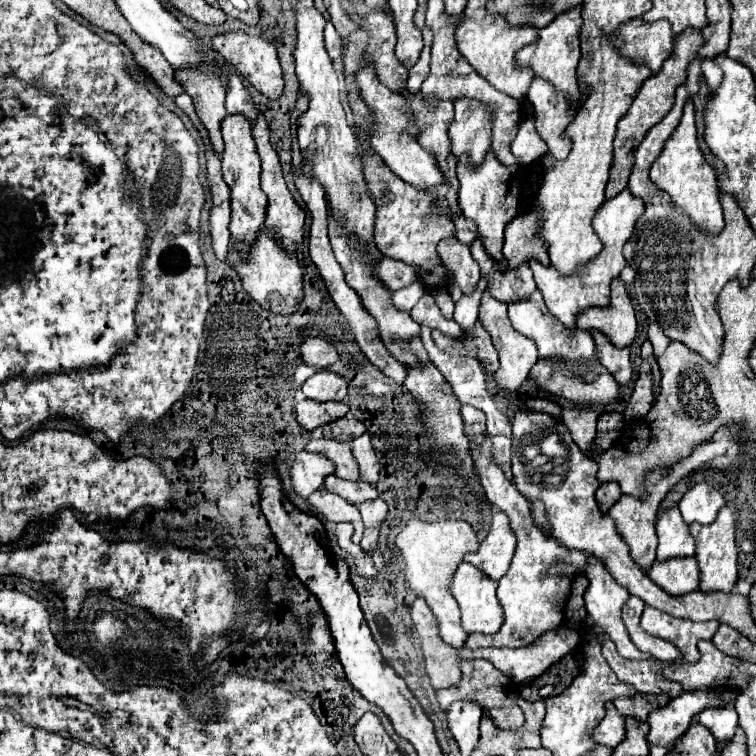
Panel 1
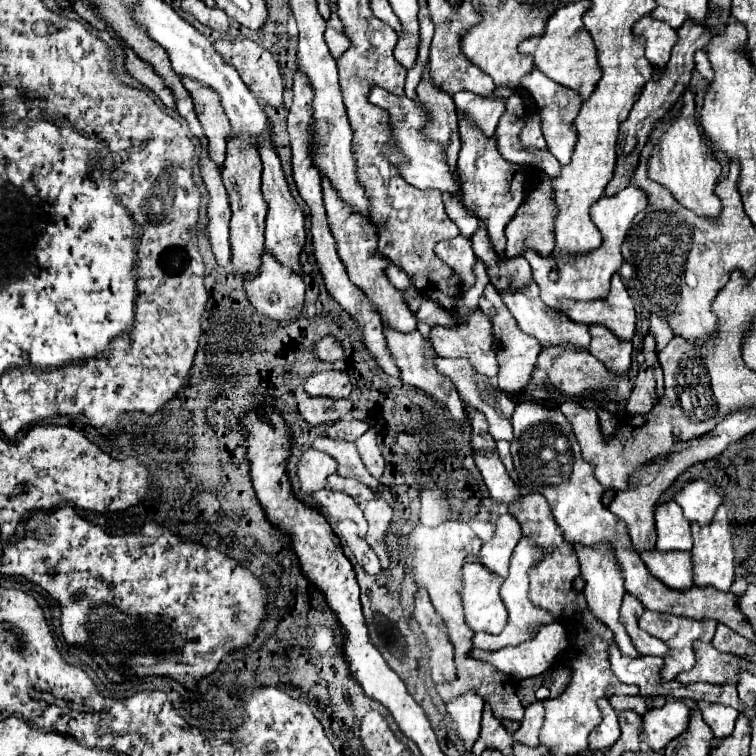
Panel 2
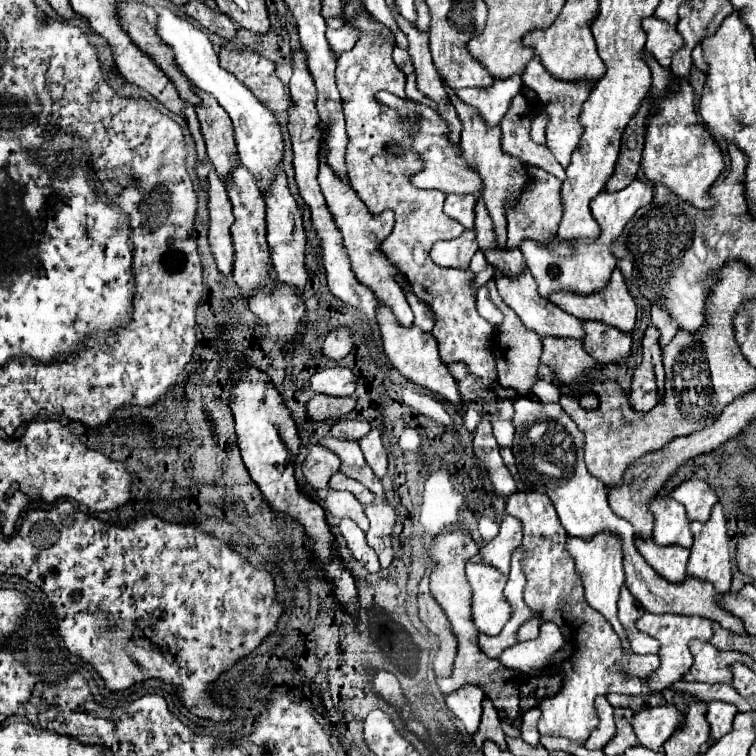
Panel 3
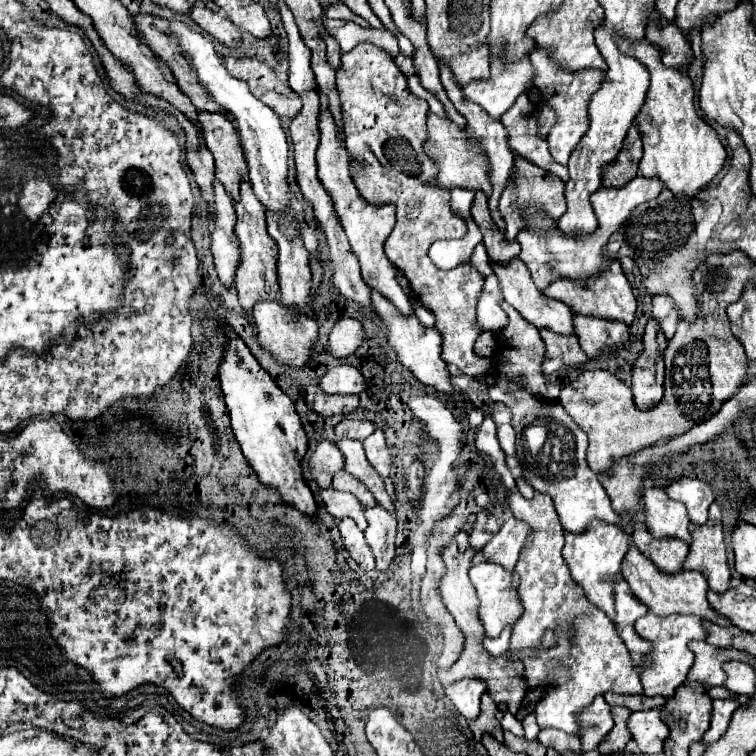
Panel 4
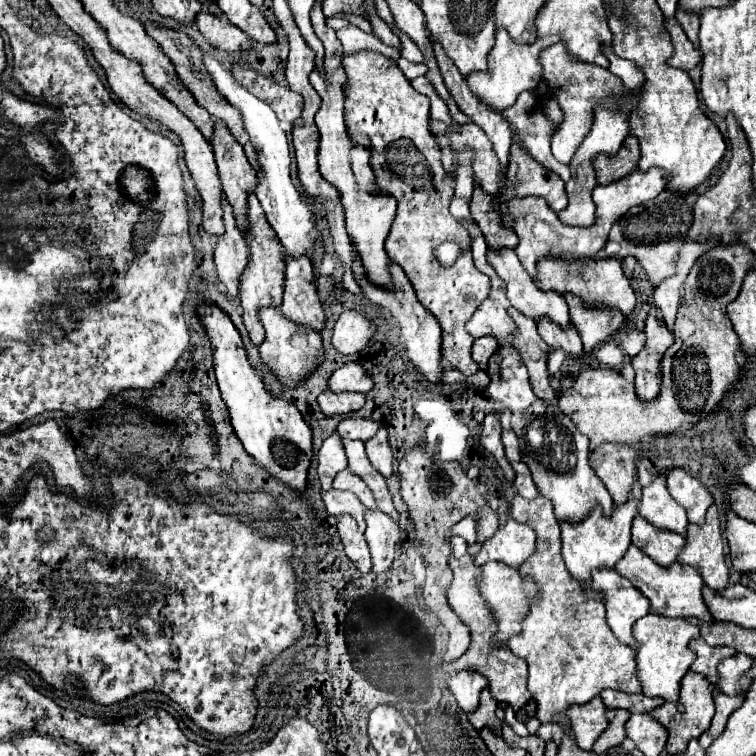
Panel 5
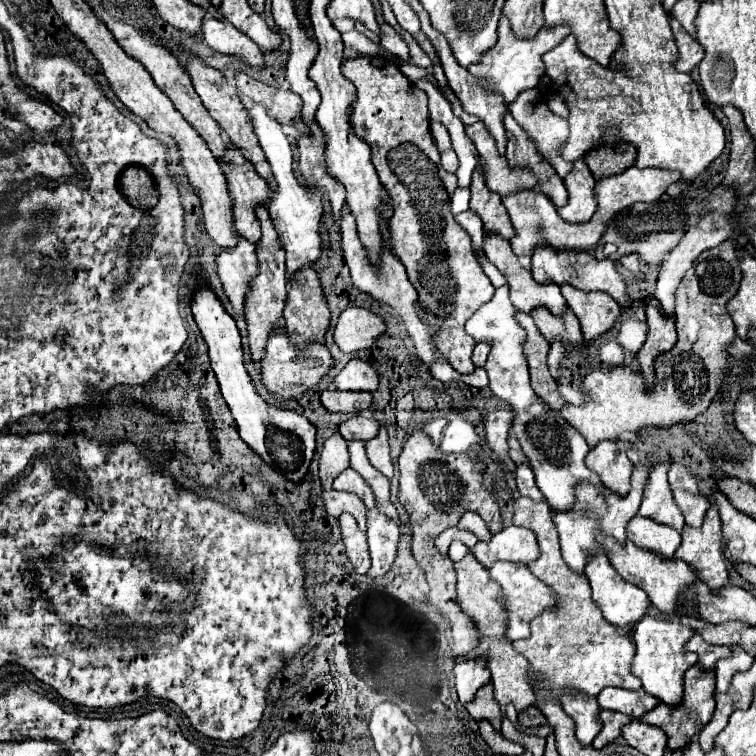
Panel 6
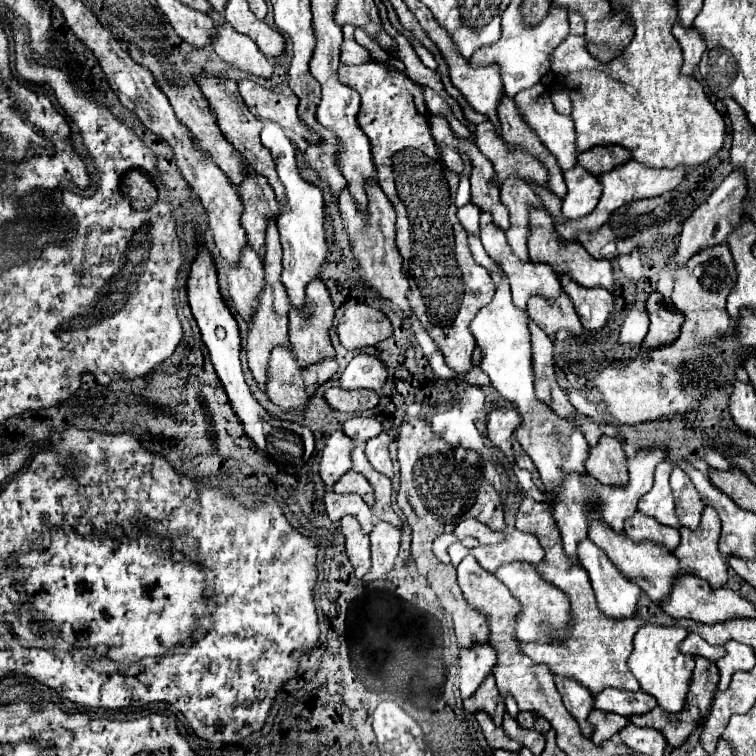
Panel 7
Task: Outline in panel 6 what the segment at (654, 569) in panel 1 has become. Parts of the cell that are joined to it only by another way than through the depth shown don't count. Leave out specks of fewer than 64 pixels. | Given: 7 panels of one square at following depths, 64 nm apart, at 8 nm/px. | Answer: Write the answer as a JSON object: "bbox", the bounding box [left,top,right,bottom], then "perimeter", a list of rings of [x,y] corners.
{"bbox":[626,516,680,558],"perimeter":[[[634,516],[626,526],[626,536],[640,548],[654,550],[664,558],[672,558],[676,548],[680,546],[680,532],[658,524],[644,516]]]}

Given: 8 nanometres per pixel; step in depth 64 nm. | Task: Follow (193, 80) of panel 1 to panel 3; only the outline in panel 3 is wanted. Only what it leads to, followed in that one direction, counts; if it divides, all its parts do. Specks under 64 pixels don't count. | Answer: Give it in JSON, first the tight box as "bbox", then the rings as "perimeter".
{"bbox":[196,88,240,182],"perimeter":[[[198,88],[196,92],[198,96],[202,96],[202,104],[196,106],[196,114],[202,126],[204,142],[208,148],[208,158],[212,160],[212,166],[218,178],[226,182],[232,170],[236,168],[236,164],[240,164],[238,152],[236,152],[234,128],[224,108],[220,108],[220,104],[212,100],[212,96],[204,96],[204,92],[200,92]]]}

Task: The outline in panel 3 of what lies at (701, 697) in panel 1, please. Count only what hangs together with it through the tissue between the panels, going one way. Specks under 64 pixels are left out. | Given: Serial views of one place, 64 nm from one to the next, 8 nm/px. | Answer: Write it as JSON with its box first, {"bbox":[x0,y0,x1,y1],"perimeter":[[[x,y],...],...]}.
{"bbox":[632,704,682,752],"perimeter":[[[672,704],[636,712],[632,718],[632,728],[638,744],[652,752],[662,752],[662,744],[682,724],[682,718],[682,712]]]}

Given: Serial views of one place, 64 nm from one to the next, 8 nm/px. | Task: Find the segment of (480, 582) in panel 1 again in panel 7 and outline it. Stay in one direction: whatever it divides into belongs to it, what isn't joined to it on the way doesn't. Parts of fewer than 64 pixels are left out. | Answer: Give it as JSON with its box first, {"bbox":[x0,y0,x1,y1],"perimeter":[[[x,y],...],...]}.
{"bbox":[496,564,572,644],"perimeter":[[[506,564],[496,570],[496,578],[508,586],[508,590],[520,600],[522,612],[518,618],[518,640],[520,642],[536,642],[536,644],[558,644],[564,640],[564,634],[568,630],[568,624],[572,622],[570,612],[570,600],[560,588],[554,584],[548,584],[536,570],[534,564]]]}

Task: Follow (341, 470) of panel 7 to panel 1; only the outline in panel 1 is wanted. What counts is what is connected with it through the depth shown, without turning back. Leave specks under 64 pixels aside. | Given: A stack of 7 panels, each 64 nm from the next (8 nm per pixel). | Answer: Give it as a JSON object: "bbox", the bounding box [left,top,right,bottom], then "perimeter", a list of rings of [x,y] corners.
{"bbox":[292,452,334,498],"perimeter":[[[300,452],[296,454],[294,466],[292,466],[292,486],[302,498],[308,498],[324,484],[324,478],[330,474],[334,474],[332,460],[328,460],[322,454]]]}

